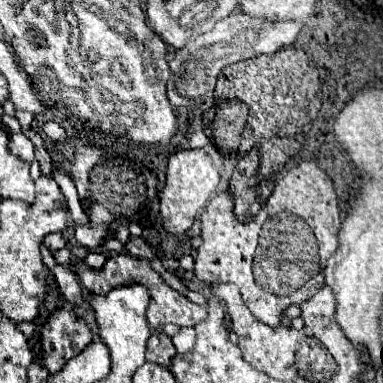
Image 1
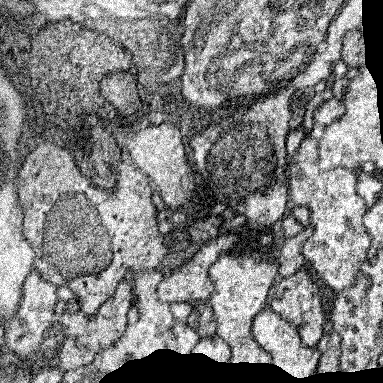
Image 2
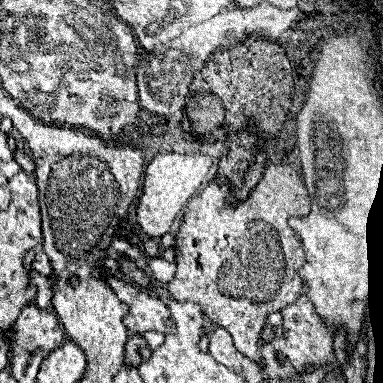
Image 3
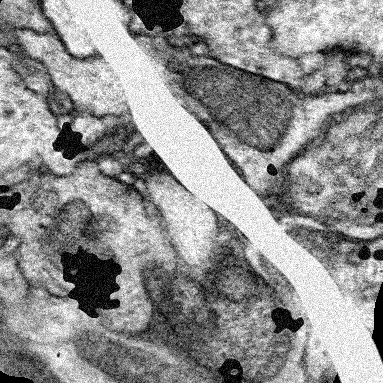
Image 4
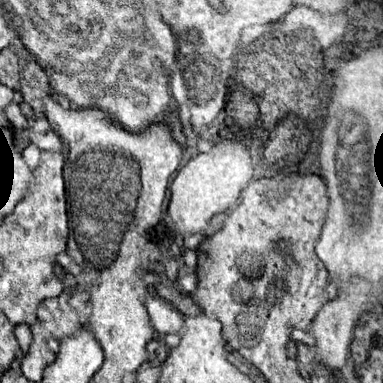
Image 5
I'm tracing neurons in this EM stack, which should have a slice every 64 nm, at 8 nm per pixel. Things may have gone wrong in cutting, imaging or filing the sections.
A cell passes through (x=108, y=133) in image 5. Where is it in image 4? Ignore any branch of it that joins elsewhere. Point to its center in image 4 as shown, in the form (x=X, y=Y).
(x=257, y=122)

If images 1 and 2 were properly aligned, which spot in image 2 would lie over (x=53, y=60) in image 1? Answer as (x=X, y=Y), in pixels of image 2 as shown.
(x=296, y=28)

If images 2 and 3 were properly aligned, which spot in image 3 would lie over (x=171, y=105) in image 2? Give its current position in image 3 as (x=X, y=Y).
(x=153, y=136)

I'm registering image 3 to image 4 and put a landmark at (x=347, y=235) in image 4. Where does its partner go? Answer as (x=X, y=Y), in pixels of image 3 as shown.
(x=134, y=46)

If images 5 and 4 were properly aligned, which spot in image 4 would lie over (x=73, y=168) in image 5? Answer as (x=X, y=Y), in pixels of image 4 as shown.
(x=283, y=93)

